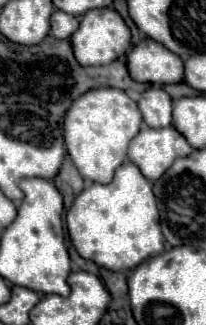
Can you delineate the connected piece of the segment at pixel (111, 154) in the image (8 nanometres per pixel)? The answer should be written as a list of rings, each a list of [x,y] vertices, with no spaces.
[[[100,87],[80,95],[64,117],[64,143],[66,151],[76,165],[78,173],[92,183],[108,183],[114,171],[126,161],[126,151],[132,137],[142,125],[138,105],[120,89]]]

